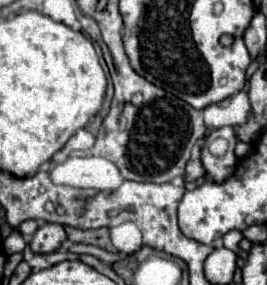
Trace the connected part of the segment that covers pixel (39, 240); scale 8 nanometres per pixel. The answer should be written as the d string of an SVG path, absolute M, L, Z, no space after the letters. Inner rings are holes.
M44 223L34 233L34 237L30 241L30 247L32 247L34 253L46 255L46 253L56 251L62 245L62 241L66 241L64 227L58 225L58 223Z

